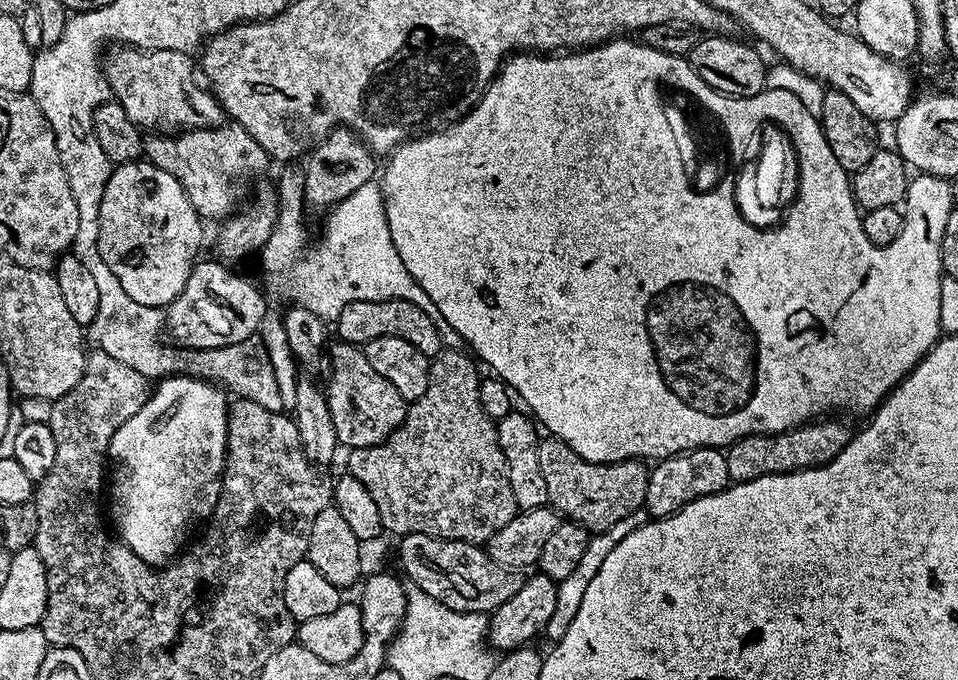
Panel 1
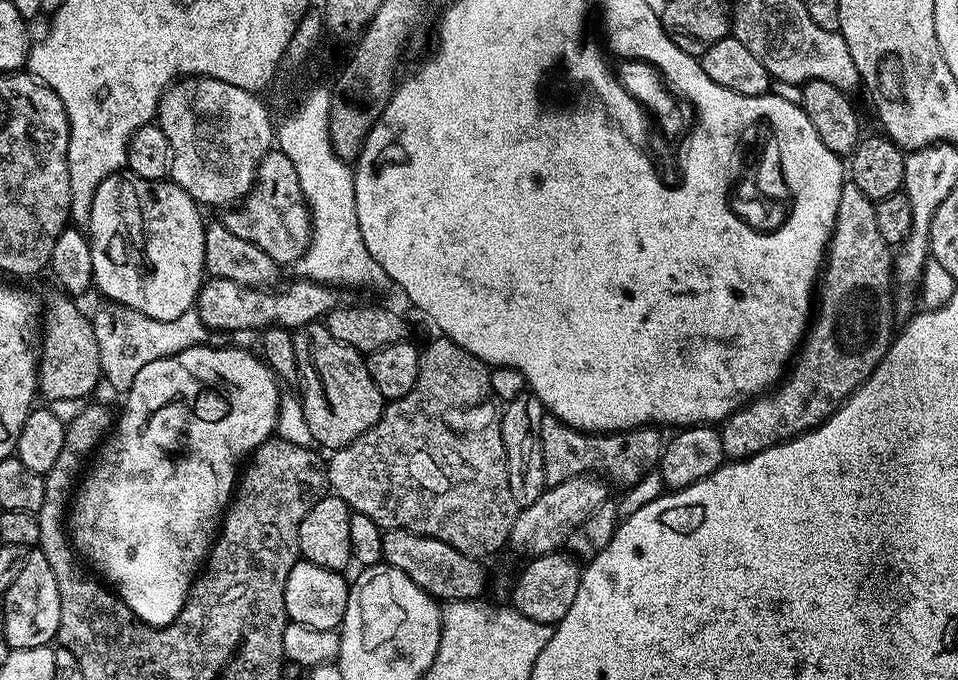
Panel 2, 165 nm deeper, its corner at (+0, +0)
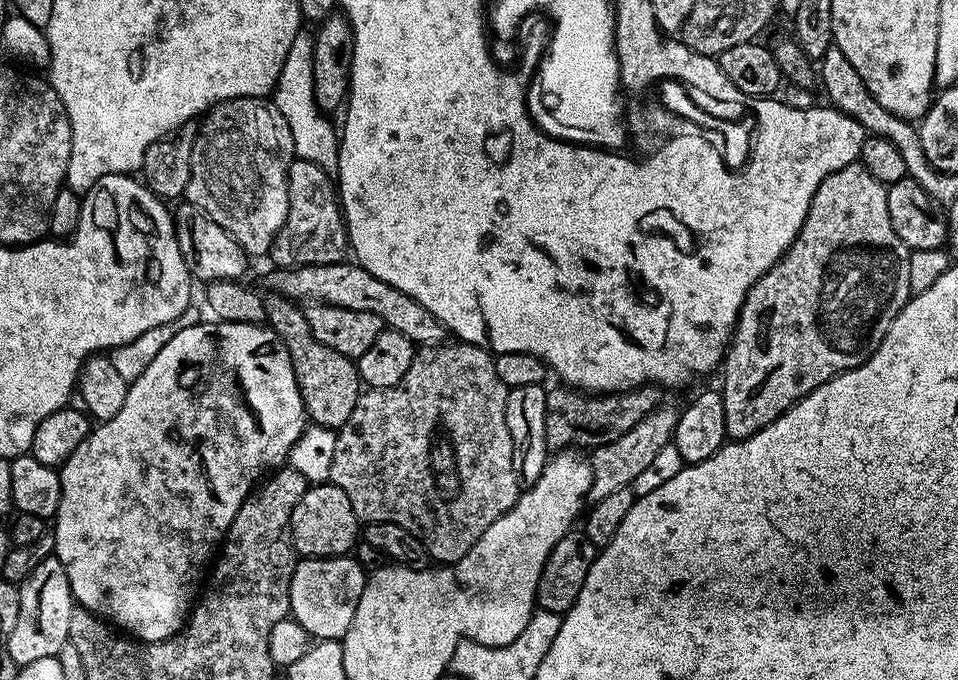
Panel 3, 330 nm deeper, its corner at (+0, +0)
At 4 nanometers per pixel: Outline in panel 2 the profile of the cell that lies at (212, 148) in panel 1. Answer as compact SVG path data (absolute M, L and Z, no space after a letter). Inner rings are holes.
M279 150L264 155L252 191L239 201L235 210L225 212L228 213L222 216L222 223L226 230L238 234L238 238L246 238L246 242L254 242L258 250L270 254L270 258L274 258L274 262L281 266L295 265L300 261L312 241L312 211L308 209L302 194L298 170L294 170L290 158L286 158L286 154Z

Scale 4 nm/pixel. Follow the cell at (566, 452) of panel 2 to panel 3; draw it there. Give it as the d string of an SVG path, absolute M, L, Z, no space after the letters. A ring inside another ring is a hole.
M571 386L559 387L549 387L546 391L544 419L546 422L544 437L548 445L556 450L564 450L569 446L591 450L602 444L610 444L634 426L638 426L638 422L642 422L646 414L660 407L666 396L665 389L659 386L641 386L611 394L585 394Z

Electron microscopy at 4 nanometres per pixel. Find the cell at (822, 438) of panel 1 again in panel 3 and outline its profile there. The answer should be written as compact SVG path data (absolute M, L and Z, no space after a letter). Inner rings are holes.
M853 162L842 166L842 170L831 172L822 182L822 186L818 186L810 202L810 210L802 222L802 230L796 235L791 246L784 251L784 257L769 272L762 274L762 278L758 278L752 289L748 291L744 304L740 307L740 316L736 319L732 343L728 345L722 361L722 373L724 372L722 395L726 410L726 434L729 441L745 440L758 434L758 430L770 426L770 422L786 414L786 410L793 408L815 388L830 382L843 372L862 366L875 354L882 338L890 330L894 318L898 318L898 314L913 295L910 290L910 258L908 257L910 249L906 246L906 242L902 242L902 238L898 238L898 234L894 234L894 226L890 222L890 206L886 206L887 197L886 185L878 182L878 178L874 178L874 174L870 174L870 170L866 170L866 166L862 163Z

